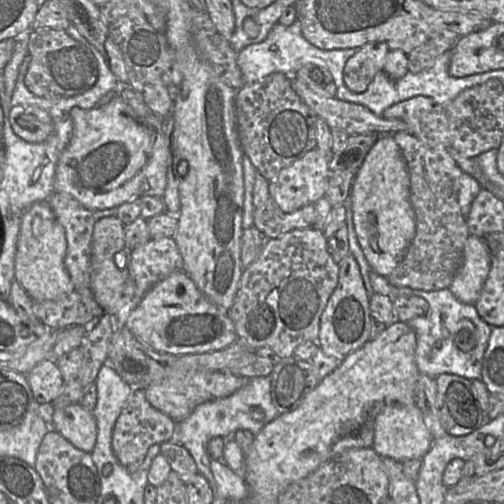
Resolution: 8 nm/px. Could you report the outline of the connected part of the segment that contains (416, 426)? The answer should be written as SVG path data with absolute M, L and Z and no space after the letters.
M415 403L389 404L382 408L375 418L372 447L381 458L393 458L401 462L422 459L430 449L433 440L424 423L423 414Z

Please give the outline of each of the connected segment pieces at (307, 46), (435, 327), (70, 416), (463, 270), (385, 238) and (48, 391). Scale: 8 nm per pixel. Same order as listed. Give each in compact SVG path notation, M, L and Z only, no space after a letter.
M297 21L290 26L275 24L267 37L260 43L251 44L237 53L237 64L242 73L245 84L251 84L263 80L274 73L285 73L294 75L303 65L313 63L326 67L338 86L343 81L343 69L347 60L352 57L358 48L345 48L324 50L310 44L301 34L300 22Z
M437 307L429 308L425 315L414 318L413 320L409 321L408 324L416 333L417 347L415 352L415 359L417 367L421 374L427 374L429 376L436 377L440 374L448 373L458 375L469 380L480 379L483 357L487 346L485 347L483 352L480 353L480 358L475 357L475 354L473 352L469 353L460 350L455 344L456 335L450 333L445 327L441 319L440 312L437 310Z
M79 403L54 409L51 427L82 451L91 453L96 444L96 419L92 411Z
M471 235L465 243L462 264L449 289L460 302L474 305L480 298L490 268L491 255L487 244Z
M393 135L378 136L356 171L349 200L353 228L366 260L374 272L381 276L389 276L402 261L416 233L415 213L410 201L410 177L400 147Z
M43 359L26 374L34 399L40 403L51 403L61 393L65 382L56 362Z

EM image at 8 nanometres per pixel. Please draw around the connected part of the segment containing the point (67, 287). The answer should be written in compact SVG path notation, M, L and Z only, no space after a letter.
M36 202L22 215L16 244L14 279L33 301L58 300L74 290L64 266L67 241L48 203Z

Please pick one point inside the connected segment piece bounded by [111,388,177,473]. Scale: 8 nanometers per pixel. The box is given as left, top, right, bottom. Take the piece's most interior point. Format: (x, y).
(140, 425)

